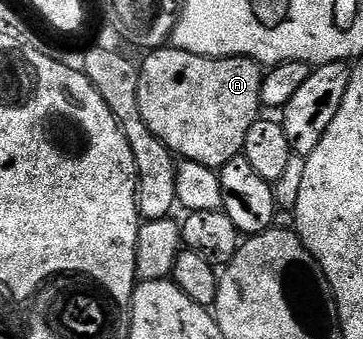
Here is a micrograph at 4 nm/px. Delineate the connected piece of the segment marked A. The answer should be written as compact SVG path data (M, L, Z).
M173 47L151 49L143 57L146 58L140 61L138 71L138 98L140 115L144 115L144 123L148 123L152 135L181 160L204 163L209 169L221 170L239 156L244 139L248 139L248 127L259 121L263 112L260 99L263 66L247 57L205 57Z

